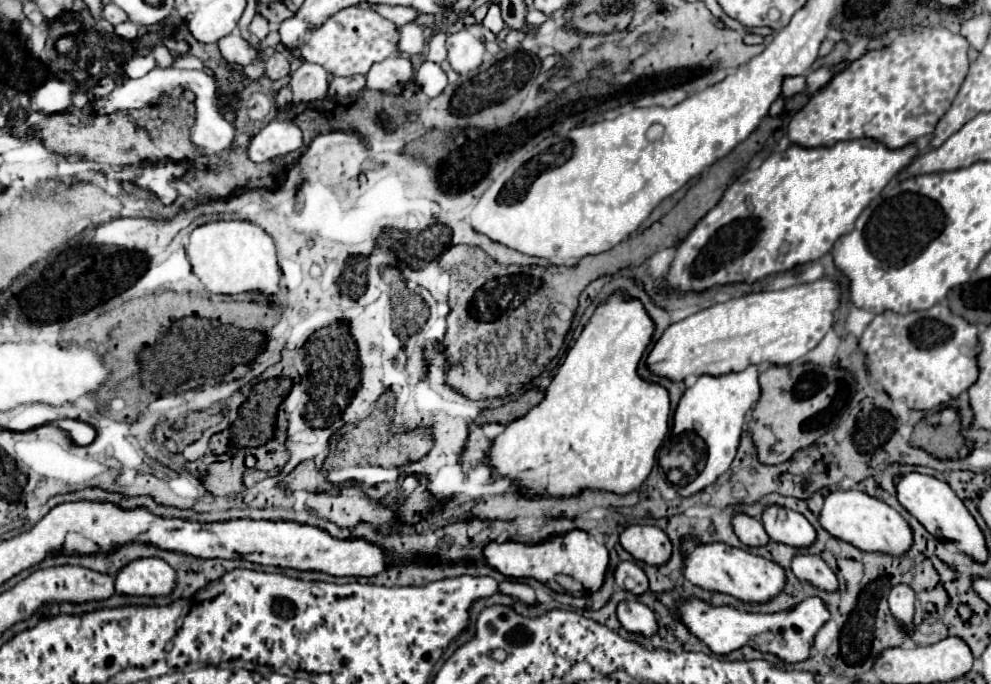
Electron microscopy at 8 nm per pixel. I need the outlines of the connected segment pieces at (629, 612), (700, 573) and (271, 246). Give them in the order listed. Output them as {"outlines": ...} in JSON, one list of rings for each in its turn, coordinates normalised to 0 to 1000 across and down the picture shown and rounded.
{"outlines":[[[[645,879],[625,882],[623,902],[625,902],[625,911],[629,914],[629,920],[635,923],[635,925],[645,925],[649,931],[657,931],[665,920],[661,896]]],[[[693,785],[689,788],[689,811],[691,811],[691,844],[699,855],[713,864],[734,867],[752,882],[774,882],[780,873],[784,873],[794,852],[788,826],[730,794],[705,797],[705,791],[697,791],[697,785]]],[[[217,323],[199,332],[193,341],[189,376],[197,402],[213,428],[239,431],[239,428],[265,428],[277,431],[282,425],[284,390],[275,349],[251,323]]]]}

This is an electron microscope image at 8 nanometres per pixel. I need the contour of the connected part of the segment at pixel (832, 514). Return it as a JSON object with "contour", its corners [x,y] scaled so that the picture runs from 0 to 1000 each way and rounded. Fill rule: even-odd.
{"contour":[[[841,718],[832,727],[832,738],[828,747],[828,768],[841,785],[859,794],[869,806],[881,808],[897,808],[897,811],[913,811],[921,797],[919,768],[895,735],[889,730],[877,727],[871,718]]]}

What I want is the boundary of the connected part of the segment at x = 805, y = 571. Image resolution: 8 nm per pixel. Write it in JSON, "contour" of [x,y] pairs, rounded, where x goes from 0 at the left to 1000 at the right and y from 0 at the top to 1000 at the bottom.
{"contour":[[[804,811],[800,814],[800,826],[798,826],[800,838],[808,846],[818,852],[820,858],[828,861],[828,864],[845,864],[847,861],[847,849],[845,841],[839,835],[839,829],[824,811]]]}

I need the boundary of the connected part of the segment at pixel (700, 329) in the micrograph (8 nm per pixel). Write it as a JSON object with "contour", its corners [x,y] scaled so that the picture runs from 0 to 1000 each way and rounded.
{"contour":[[[839,408],[719,443],[675,475],[655,513],[651,534],[657,545],[675,557],[689,557],[693,548],[724,551],[768,531],[798,534],[816,516],[841,478],[841,455],[845,449],[847,423]]]}

